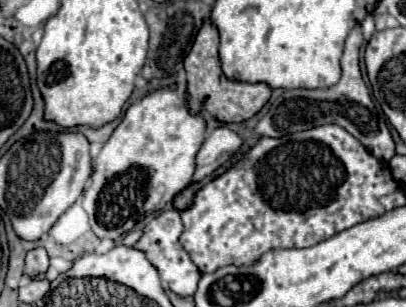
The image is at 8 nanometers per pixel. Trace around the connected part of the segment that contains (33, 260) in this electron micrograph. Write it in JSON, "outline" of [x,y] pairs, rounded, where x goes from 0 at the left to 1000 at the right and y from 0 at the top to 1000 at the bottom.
{"outline":[[[81,808],[71,814],[67,840],[62,840],[62,879],[76,906],[86,906],[91,893],[111,893],[111,879],[121,873],[121,834],[111,821],[111,808]]]}

